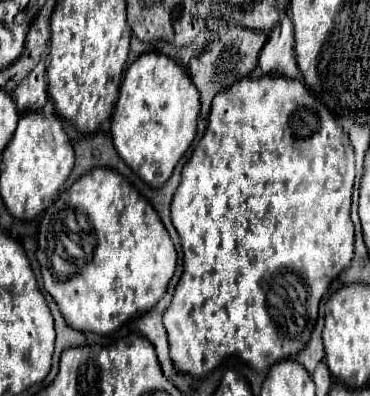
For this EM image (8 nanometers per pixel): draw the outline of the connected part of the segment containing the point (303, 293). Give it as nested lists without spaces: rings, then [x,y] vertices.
[[[264,74],[260,78],[246,76],[236,84],[232,84],[230,88],[226,88],[226,92],[214,96],[206,134],[202,136],[190,160],[182,168],[182,182],[172,198],[172,224],[182,242],[184,272],[180,282],[176,284],[172,302],[166,308],[162,322],[170,340],[170,358],[174,360],[174,366],[180,372],[204,378],[230,354],[240,356],[256,372],[266,372],[270,364],[282,358],[296,356],[306,346],[318,318],[318,304],[326,288],[344,268],[350,266],[354,254],[354,224],[350,220],[352,188],[354,188],[354,148],[350,146],[350,138],[342,130],[342,126],[338,126],[336,118],[328,112],[328,108],[322,102],[318,102],[300,80],[290,80],[274,74]]]

